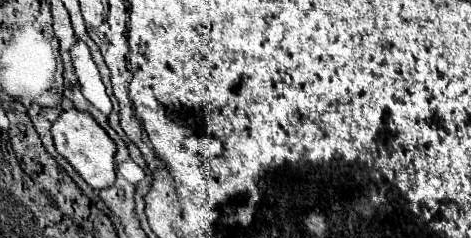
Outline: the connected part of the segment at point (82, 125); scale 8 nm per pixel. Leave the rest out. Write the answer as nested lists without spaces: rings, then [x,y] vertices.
[[[75,108],[65,110],[55,124],[51,126],[53,142],[57,152],[75,168],[75,172],[93,188],[103,190],[115,182],[115,142],[107,136],[107,132],[91,118],[87,112],[79,112]]]

